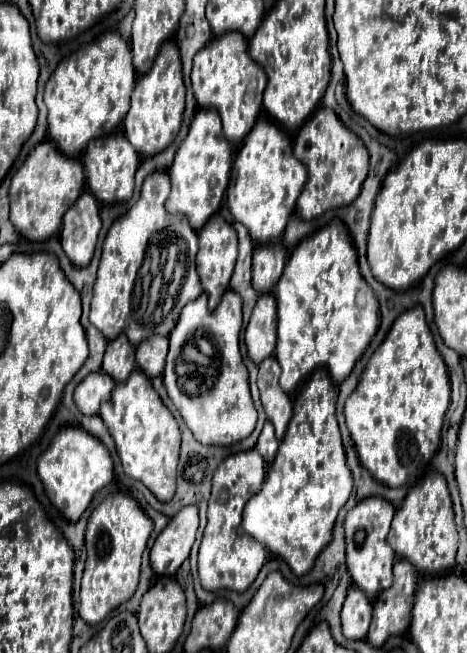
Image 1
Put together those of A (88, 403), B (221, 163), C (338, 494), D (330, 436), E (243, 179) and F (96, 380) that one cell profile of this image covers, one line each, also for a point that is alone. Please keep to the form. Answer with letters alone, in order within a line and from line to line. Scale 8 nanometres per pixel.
A F
B
C D
E

